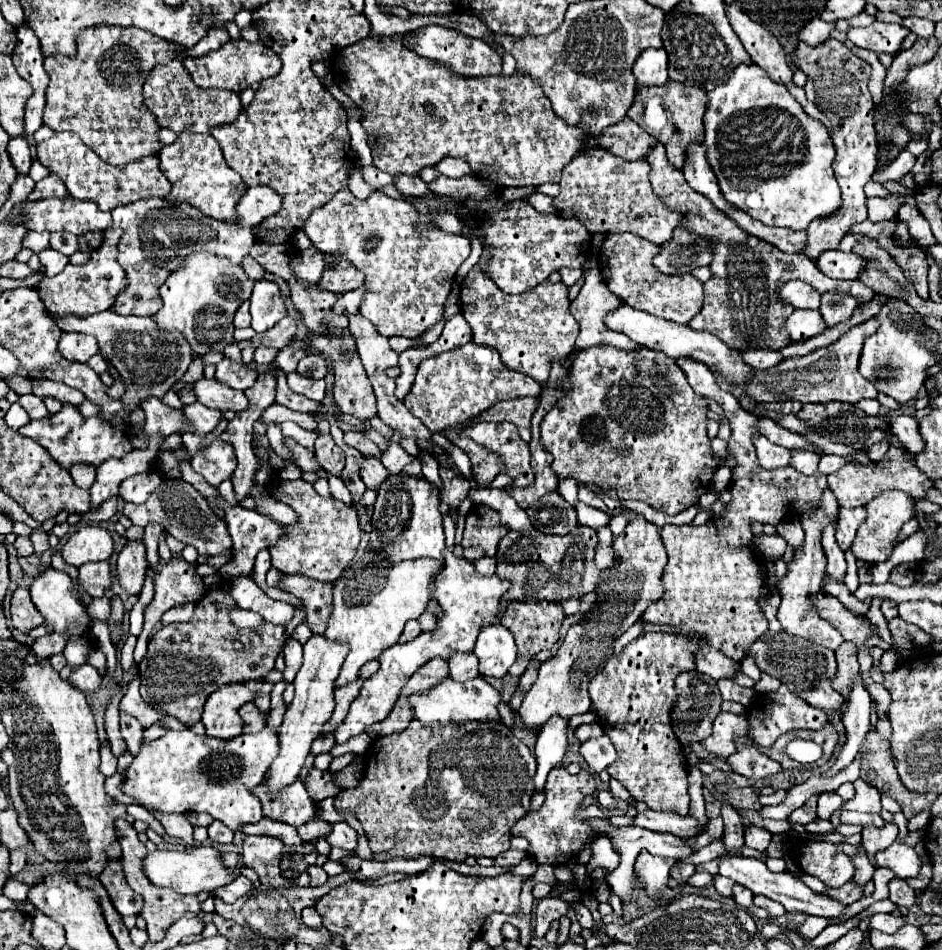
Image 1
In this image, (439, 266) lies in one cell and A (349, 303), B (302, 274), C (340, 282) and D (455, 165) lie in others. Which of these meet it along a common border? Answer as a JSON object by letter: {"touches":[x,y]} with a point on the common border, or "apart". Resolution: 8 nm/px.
{"A":{"touches":[363,297]},"B":{"touches":[319,250]},"C":{"touches":[350,262]},"D":"apart"}

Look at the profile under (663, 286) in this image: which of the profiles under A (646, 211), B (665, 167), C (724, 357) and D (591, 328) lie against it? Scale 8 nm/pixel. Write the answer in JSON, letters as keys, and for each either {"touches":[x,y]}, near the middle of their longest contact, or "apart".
{"A":{"touches":[634,234]},"B":{"touches":[702,304]},"C":{"touches":[653,314]},"D":{"touches":[607,286]}}

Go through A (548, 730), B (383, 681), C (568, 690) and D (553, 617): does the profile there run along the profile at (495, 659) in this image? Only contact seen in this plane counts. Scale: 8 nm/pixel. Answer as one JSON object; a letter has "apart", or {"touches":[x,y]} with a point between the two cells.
{"A":"apart","B":{"touches":[480,631]},"C":"apart","D":{"touches":[514,644]}}

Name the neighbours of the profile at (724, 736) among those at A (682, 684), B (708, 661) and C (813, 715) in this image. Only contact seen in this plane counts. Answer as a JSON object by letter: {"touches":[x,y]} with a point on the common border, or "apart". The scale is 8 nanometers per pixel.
{"A":{"touches":[712,728]},"B":"apart","C":{"touches":[749,724]}}

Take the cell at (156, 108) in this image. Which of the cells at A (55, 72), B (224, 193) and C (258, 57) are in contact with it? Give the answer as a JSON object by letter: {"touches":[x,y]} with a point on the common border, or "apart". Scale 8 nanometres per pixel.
{"A":{"touches":[143,94]},"B":{"touches":[194,132]},"C":{"touches":[205,88]}}

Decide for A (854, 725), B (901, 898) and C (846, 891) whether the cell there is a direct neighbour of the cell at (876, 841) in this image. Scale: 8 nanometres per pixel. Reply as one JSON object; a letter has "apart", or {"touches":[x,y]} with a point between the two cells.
{"A":"apart","B":"apart","C":"apart"}

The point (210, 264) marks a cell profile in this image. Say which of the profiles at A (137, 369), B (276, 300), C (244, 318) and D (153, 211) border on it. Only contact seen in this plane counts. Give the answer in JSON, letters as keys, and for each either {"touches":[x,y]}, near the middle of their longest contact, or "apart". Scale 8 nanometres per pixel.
{"A":{"touches":[177,331]},"B":{"touches":[252,290]},"C":{"touches":[236,311]},"D":{"touches":[198,251]}}

